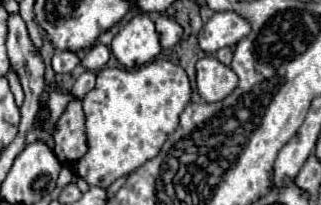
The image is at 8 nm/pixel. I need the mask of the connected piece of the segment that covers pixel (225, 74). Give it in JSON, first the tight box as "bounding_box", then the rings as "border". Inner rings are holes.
{"bounding_box":[196,58,238,102],"border":[[[202,58],[196,64],[198,70],[198,92],[206,102],[224,100],[238,84],[238,76],[218,58]]]}

